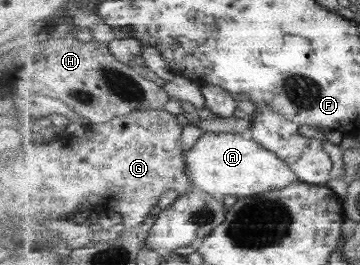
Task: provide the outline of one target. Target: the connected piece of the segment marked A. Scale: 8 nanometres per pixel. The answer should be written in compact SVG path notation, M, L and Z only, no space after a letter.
M204 132L187 150L186 165L196 190L210 193L217 200L230 195L238 199L263 195L264 192L288 187L300 179L287 161L254 139L246 140L241 133Z

